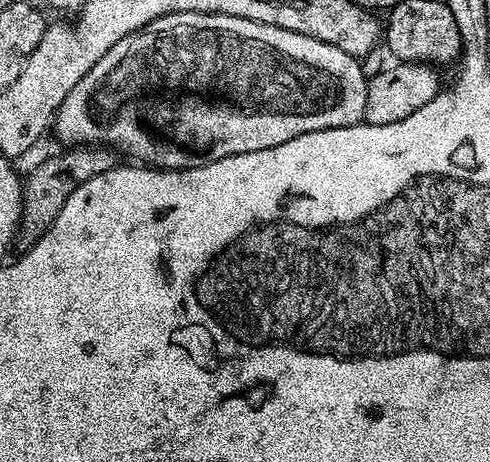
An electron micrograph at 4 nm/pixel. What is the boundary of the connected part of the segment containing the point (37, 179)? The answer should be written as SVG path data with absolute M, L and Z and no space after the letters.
M77 145L74 146L72 149L66 150L69 151L63 155L53 155L50 157L50 159L45 159L42 161L41 164L38 165L37 168L34 169L33 172L30 173L28 176L27 174L24 176L23 179L23 190L25 193L25 200L23 201L23 209L21 210L21 230L19 232L19 243L22 243L22 248L28 249L33 246L33 242L38 239L43 232L45 232L49 226L55 221L55 217L59 217L59 209L63 209L63 205L67 201L67 197L71 197L71 193L74 191L74 189L79 186L80 183L83 181L87 181L91 177L99 177L99 173L107 173L110 169L112 169L115 166L118 166L119 163L119 155L114 148L107 147L104 145Z

